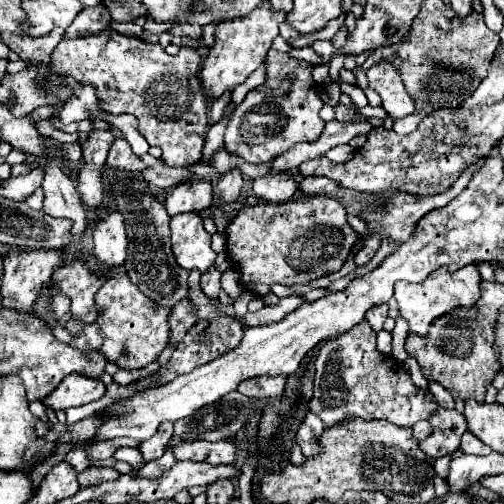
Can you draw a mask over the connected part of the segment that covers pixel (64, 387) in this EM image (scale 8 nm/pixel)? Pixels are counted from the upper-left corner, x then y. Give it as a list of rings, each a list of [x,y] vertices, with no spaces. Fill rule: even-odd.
[[[72,373],[58,385],[58,389],[54,389],[48,397],[44,397],[42,405],[50,411],[64,411],[68,407],[86,405],[94,399],[100,399],[104,393],[106,387],[98,379]]]

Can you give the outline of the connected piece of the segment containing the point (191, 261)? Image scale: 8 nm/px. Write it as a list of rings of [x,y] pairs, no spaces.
[[[182,213],[172,217],[172,253],[180,267],[184,269],[204,269],[214,263],[216,253],[210,247],[210,235],[202,227],[202,217],[198,213]]]

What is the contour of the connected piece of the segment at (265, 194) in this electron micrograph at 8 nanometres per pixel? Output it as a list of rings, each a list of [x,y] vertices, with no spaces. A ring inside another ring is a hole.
[[[270,173],[266,177],[260,177],[252,183],[252,191],[258,199],[268,203],[284,203],[294,199],[298,183],[294,177],[288,177],[286,173]]]

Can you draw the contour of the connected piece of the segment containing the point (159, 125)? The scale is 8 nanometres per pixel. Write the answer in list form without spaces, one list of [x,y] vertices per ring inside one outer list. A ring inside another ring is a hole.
[[[104,29],[88,37],[62,39],[52,51],[52,73],[56,73],[60,81],[72,77],[80,85],[94,85],[98,93],[98,105],[104,113],[134,115],[138,119],[138,131],[144,135],[144,139],[150,145],[162,149],[162,159],[166,159],[164,163],[172,167],[184,167],[202,159],[204,135],[208,127],[208,103],[204,93],[200,93],[200,79],[196,77],[200,71],[200,61],[202,55],[198,49],[180,47],[178,55],[172,57],[158,43],[154,45],[134,35],[122,35],[114,29]]]

